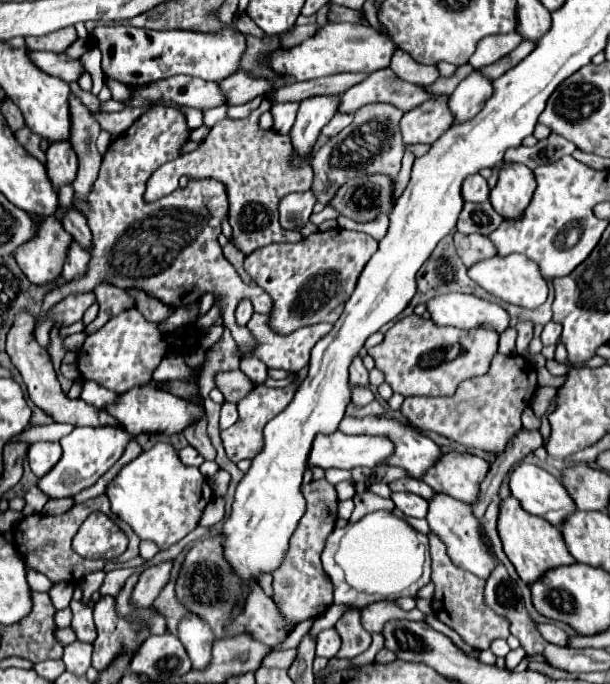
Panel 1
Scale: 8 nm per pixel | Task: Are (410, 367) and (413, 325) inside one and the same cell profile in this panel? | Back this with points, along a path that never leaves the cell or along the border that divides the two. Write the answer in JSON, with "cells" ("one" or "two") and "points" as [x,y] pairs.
{"cells":"one","points":[[417,346]]}

